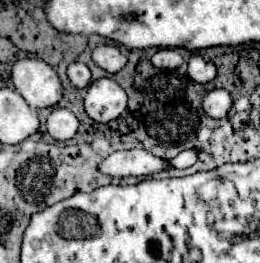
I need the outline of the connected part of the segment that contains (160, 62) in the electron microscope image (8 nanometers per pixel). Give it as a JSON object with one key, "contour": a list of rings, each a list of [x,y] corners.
{"contour":[[[159,49],[153,57],[151,63],[157,69],[177,69],[183,63],[183,57],[175,49]]]}

